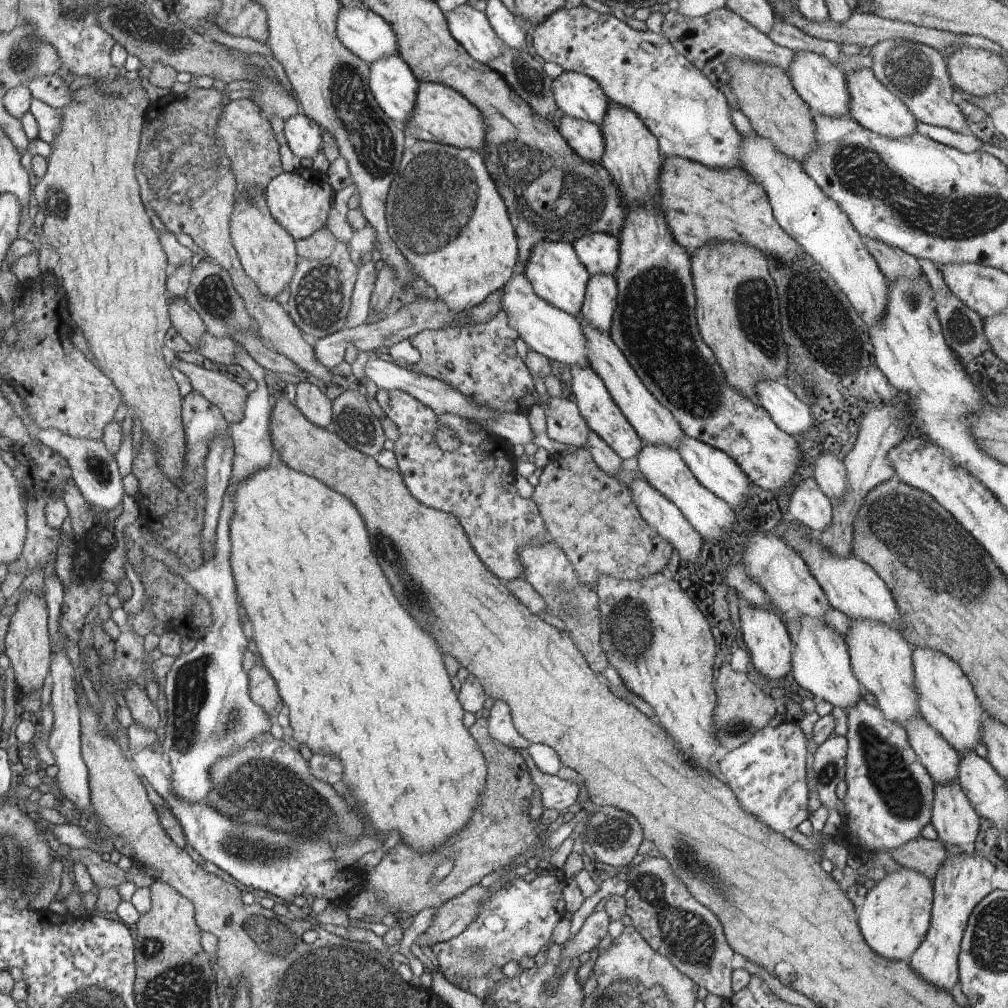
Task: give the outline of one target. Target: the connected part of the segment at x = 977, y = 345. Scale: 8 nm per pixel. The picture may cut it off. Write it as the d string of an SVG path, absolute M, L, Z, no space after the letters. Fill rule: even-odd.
M922 260L922 274L926 276L933 290L933 300L935 301L935 311L938 315L942 334L948 343L948 346L957 354L960 362L966 366L983 352L990 351L990 343L986 340L983 331L982 316L974 312L963 300L960 300L948 288L944 282L944 277L939 268L932 262Z

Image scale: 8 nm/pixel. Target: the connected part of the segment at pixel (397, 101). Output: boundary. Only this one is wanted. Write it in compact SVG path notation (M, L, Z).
M399 55L380 58L369 66L370 88L376 103L392 122L400 122L406 128L420 82Z

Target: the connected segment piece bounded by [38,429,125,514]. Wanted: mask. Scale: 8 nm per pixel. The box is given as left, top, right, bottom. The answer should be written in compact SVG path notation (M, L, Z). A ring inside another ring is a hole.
M41 429L38 434L39 442L44 449L67 460L71 468L71 480L75 482L85 500L98 508L100 512L107 512L122 502L124 487L119 466L116 466L115 456L107 449L103 439L87 439L84 437L73 437L56 429Z

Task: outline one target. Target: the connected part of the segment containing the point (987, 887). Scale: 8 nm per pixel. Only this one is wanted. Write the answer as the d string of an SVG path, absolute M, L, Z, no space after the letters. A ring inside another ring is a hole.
M960 853L956 856L945 854L937 870L933 886L933 907L928 932L922 944L908 960L918 976L928 980L938 988L952 990L959 980L958 957L961 940L970 913L978 903L990 894L992 889L992 874L996 867L980 853Z

